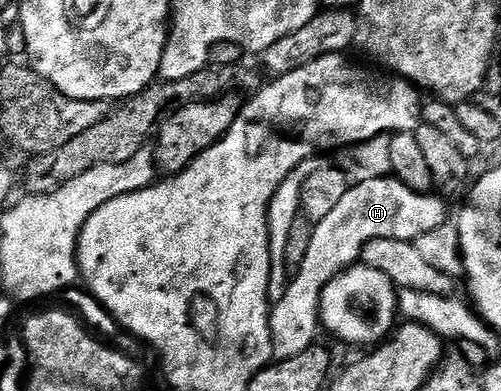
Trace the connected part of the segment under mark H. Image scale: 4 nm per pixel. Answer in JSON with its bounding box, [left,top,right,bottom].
[270,176,447,360]

